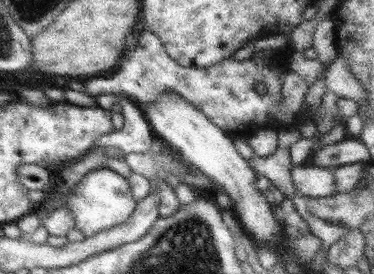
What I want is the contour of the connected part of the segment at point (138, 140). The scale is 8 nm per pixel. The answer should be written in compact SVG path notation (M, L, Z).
M121 93L98 95L94 100L97 106L106 110L109 110L115 101L120 103L120 113L123 117L122 129L98 136L94 146L117 147L125 154L134 152L152 155L154 153L153 144L156 140L154 131L136 101Z

